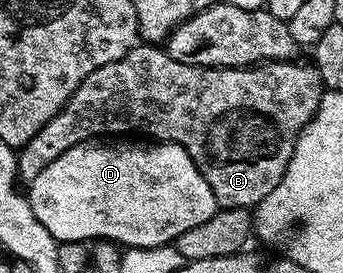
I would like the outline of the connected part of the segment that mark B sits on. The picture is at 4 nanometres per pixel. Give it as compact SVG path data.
M158 45L133 47L128 54L120 57L120 61L112 61L108 65L88 73L88 77L84 77L84 81L80 81L76 93L72 93L72 97L60 109L60 113L56 113L56 117L52 117L52 121L48 121L48 125L44 125L44 129L40 129L40 133L36 133L36 137L32 137L32 141L28 141L20 148L17 152L19 180L35 179L47 165L52 165L52 161L56 161L56 157L60 157L60 153L68 153L68 149L72 149L76 145L97 140L99 137L126 137L129 136L126 135L129 131L135 131L138 134L135 136L149 137L151 140L163 143L175 143L186 150L188 157L192 157L192 161L200 169L204 181L208 181L219 208L257 208L258 203L264 201L264 197L268 197L268 193L272 193L272 189L276 189L276 185L280 185L280 181L284 177L284 169L288 169L288 161L294 152L298 134L312 121L324 94L322 78L313 62L302 62L285 59L279 63L260 63L256 67L201 67L200 65L184 65L180 61L176 61Z

